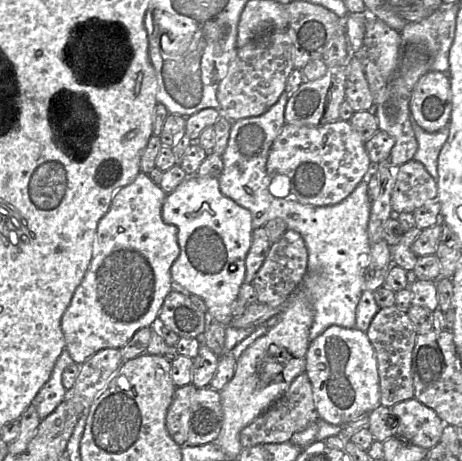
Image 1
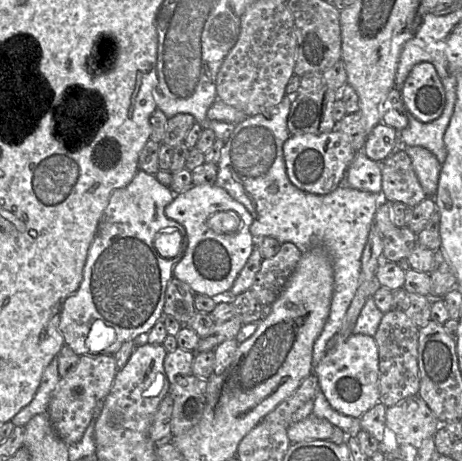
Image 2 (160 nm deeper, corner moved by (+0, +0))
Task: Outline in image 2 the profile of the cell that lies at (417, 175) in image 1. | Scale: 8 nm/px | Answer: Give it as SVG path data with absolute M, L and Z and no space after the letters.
M395 149L381 162L382 198L388 202L402 202L415 207L427 195L417 178L410 156L403 149Z

